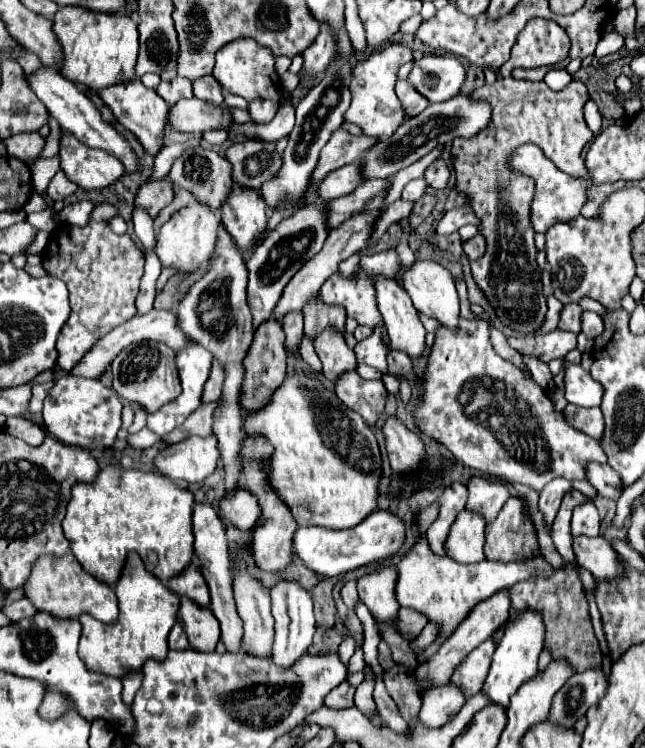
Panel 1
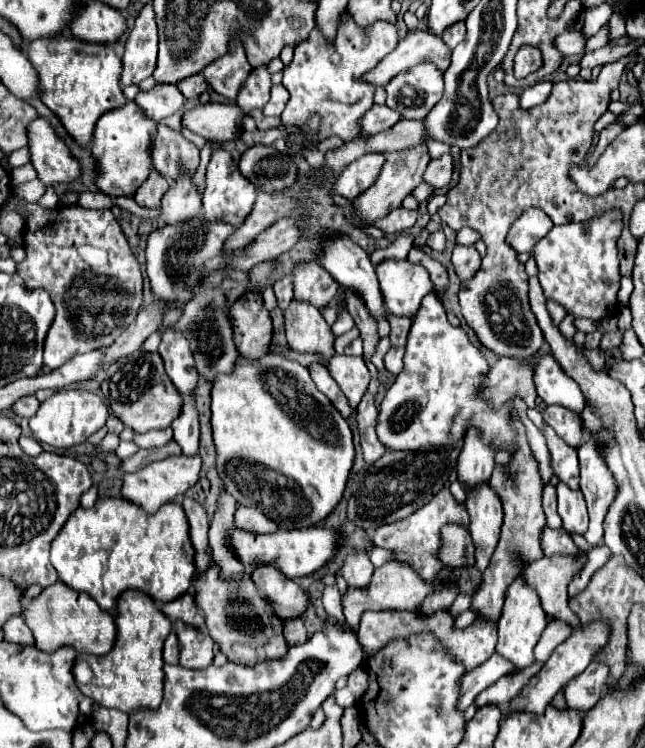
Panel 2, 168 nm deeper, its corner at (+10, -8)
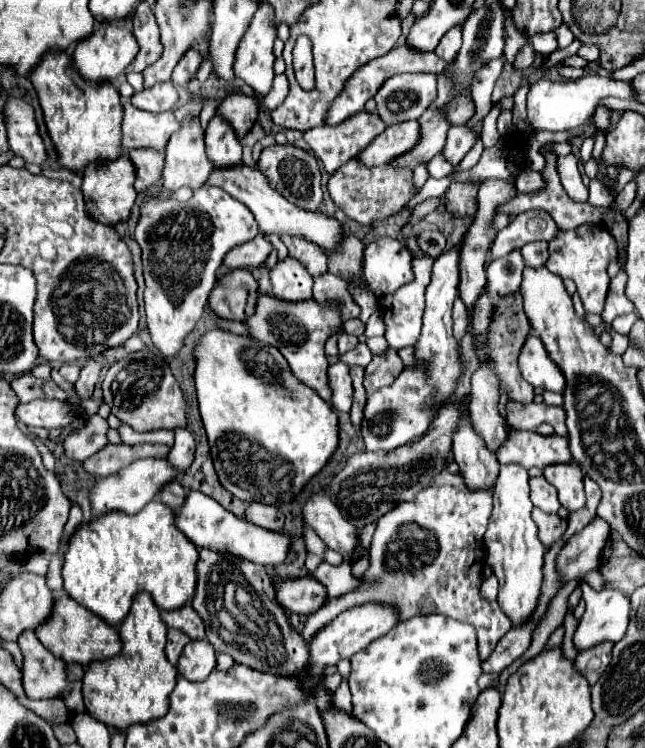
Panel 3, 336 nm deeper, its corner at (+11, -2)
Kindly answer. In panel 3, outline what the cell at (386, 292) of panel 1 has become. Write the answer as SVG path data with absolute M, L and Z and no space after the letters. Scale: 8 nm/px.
M249 164L233 166L233 170L213 170L211 176L209 176L209 184L223 188L235 200L245 204L253 212L253 216L257 218L257 224L263 232L275 232L275 234L287 232L287 234L293 234L293 236L303 236L303 238L319 244L327 252L335 250L339 246L341 234L345 234L345 228L335 218L301 210L295 204L291 204L289 200L285 200L277 190L273 190L269 186L265 174L261 174L261 170L257 170L257 164L253 164L253 166L249 166Z

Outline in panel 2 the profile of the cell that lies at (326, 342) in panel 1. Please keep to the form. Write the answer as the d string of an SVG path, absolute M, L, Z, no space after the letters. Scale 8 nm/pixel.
M292 300L290 308L284 314L284 320L286 338L292 350L320 354L324 358L324 364L330 362L330 358L334 356L334 334L318 308Z

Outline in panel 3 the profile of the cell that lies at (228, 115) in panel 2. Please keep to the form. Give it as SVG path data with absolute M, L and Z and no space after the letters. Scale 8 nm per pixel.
M229 94L217 108L217 114L223 116L237 132L237 136L245 136L259 118L259 104L253 96L247 94Z

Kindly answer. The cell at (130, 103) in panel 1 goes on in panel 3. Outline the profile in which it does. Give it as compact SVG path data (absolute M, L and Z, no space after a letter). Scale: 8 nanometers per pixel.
M121 154L121 158L115 162L101 162L101 164L87 166L83 172L83 184L81 184L87 214L95 222L103 222L107 226L117 226L119 222L125 222L137 198L133 180L135 180L135 168L127 154Z

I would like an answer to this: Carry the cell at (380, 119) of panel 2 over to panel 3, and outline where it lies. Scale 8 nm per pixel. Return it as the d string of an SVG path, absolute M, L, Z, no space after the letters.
M357 112L353 118L345 120L339 126L319 126L319 128L309 128L305 134L305 142L311 146L313 154L317 152L317 158L323 162L323 168L327 170L327 174L333 174L341 164L345 164L349 158L357 156L361 150L365 150L365 146L369 146L369 142L373 142L373 138L377 138L377 134L381 134L385 130L385 124L381 122L381 118L377 114L369 114L369 112Z

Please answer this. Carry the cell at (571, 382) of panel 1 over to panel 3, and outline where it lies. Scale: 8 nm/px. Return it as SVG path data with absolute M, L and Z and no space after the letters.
M533 334L525 340L525 346L521 348L519 370L531 386L539 386L551 392L563 392L565 388L565 378L561 376L561 370L557 370L557 364L549 358L543 342Z

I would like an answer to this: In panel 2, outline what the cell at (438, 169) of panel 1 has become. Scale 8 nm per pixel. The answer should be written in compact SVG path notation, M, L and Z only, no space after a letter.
M444 154L438 160L430 160L430 164L426 166L426 172L422 176L422 180L426 184L430 184L434 190L442 190L450 184L452 178L452 158L450 154Z

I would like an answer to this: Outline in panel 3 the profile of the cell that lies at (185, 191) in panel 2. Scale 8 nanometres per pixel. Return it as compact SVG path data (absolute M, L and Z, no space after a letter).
M187 116L181 122L181 128L169 138L169 144L165 148L165 168L163 168L163 186L171 192L175 192L181 186L189 186L197 190L203 186L213 170L213 162L209 162L205 154L205 142L203 142L203 128L199 122L199 116Z

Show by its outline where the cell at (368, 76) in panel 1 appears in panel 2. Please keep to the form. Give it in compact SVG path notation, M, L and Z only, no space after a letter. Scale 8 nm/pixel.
M348 14L338 28L338 36L334 42L326 42L322 34L314 28L310 36L294 48L294 60L284 68L284 88L290 92L290 100L286 110L282 112L284 126L302 126L312 112L318 112L322 118L318 140L326 136L340 136L342 140L354 140L360 136L362 126L358 120L370 110L374 104L376 88L362 80L364 72L370 72L378 66L378 62L388 56L398 44L396 26L388 22L378 22L376 26L362 30L358 28Z

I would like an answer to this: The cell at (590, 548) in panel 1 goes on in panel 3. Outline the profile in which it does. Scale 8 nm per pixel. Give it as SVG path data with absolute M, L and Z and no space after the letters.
M533 508L533 522L539 528L539 540L543 542L545 548L549 548L555 540L559 540L567 530L567 520L559 518L557 514L547 514L539 508Z

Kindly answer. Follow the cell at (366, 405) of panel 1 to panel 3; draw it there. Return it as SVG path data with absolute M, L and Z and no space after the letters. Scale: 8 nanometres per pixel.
M259 292L255 312L245 320L245 326L251 338L269 346L277 346L277 350L289 362L293 376L305 382L305 386L313 388L325 402L329 402L331 390L327 380L329 364L325 358L325 342L335 332L343 330L339 302L329 300L325 304L319 304L315 298L309 298L309 302L281 302L281 298L273 298L267 292Z

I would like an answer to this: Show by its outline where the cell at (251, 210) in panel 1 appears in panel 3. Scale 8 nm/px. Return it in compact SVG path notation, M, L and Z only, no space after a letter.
M213 116L205 130L207 156L213 160L215 168L235 166L241 162L241 144L235 130L221 116Z

